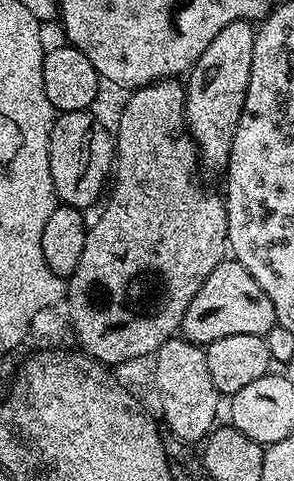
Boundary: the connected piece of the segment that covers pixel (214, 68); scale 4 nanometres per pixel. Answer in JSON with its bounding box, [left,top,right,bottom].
[184,21,256,171]

